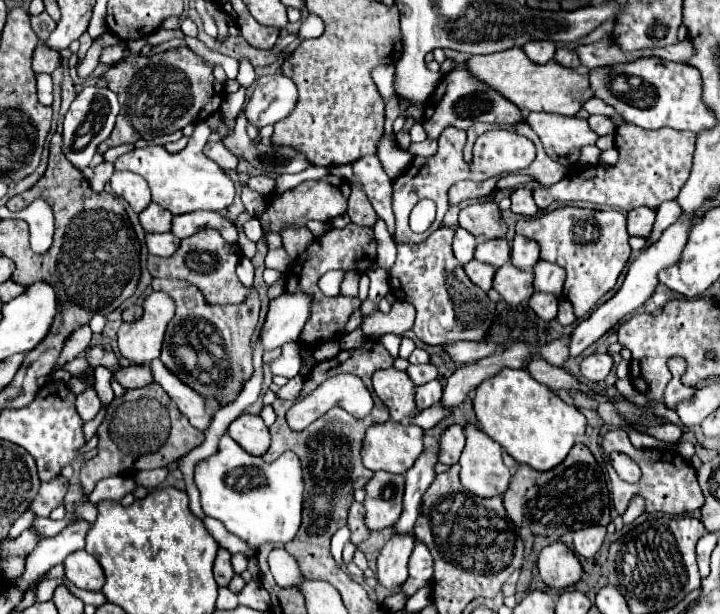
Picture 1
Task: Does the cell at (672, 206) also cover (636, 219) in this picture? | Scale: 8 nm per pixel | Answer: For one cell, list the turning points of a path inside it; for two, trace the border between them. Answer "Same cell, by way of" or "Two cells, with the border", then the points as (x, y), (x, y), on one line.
Two cells, with the border (646, 239), (647, 236), (649, 236), (650, 231), (653, 229), (656, 211)

